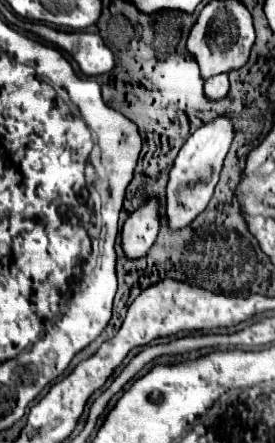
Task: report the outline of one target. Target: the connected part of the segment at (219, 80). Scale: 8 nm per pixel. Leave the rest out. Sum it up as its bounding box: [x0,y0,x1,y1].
[204,73,230,99]

